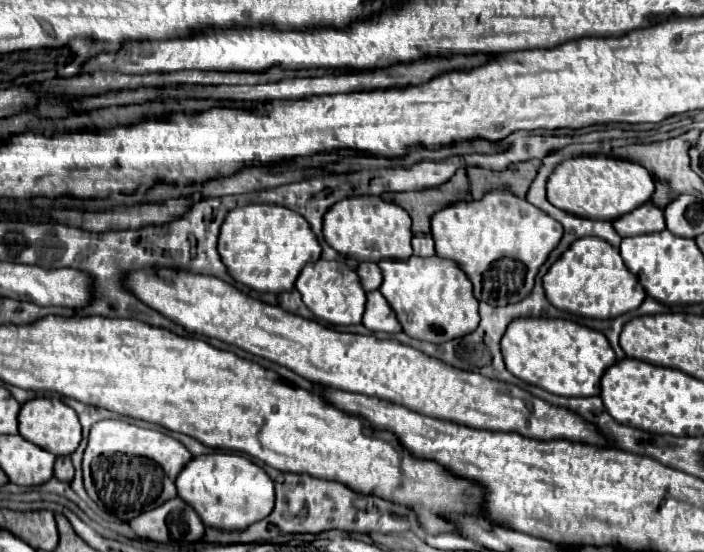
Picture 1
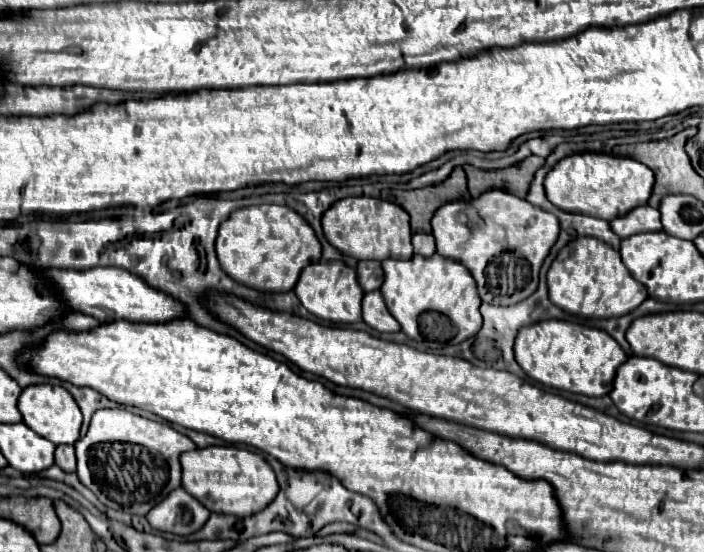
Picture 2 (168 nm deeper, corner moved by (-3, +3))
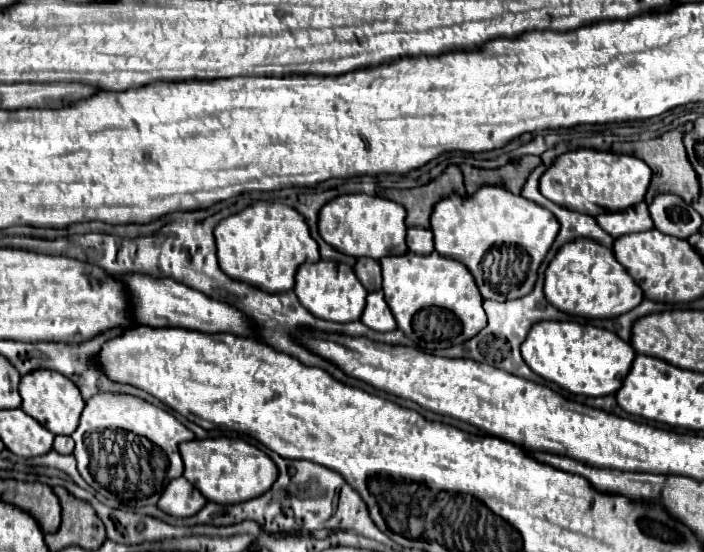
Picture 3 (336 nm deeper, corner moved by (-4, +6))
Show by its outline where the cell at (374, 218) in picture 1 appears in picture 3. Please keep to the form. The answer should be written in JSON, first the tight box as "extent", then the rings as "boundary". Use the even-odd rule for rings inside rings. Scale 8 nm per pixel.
{"extent":[318,193,408,259],"boundary":[[[364,193],[340,195],[320,209],[318,229],[320,237],[344,255],[382,259],[386,255],[402,255],[408,251],[404,217],[404,207],[390,199],[370,197]]]}

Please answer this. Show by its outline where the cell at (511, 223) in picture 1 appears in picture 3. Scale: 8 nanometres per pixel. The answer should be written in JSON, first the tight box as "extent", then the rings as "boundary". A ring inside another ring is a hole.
{"extent":[430,185,560,301],"boundary":[[[494,185],[480,187],[472,197],[454,195],[454,197],[446,197],[438,201],[430,217],[430,227],[434,233],[436,251],[440,255],[462,261],[470,269],[482,297],[492,299],[492,301],[520,299],[532,291],[536,283],[536,271],[560,231],[558,219],[548,209],[520,195],[512,195],[504,187],[494,187]]]}

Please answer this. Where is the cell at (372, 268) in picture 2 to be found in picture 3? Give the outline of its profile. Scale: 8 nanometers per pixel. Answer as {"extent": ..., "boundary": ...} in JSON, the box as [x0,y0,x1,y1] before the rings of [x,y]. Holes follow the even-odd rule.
{"extent":[354,257,382,291],"boundary":[[[360,257],[354,265],[356,277],[362,281],[362,285],[368,291],[380,291],[382,289],[382,275],[380,275],[380,263],[370,257]]]}

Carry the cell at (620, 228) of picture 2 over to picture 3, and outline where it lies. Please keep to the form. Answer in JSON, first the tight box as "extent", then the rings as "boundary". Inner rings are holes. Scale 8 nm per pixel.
{"extent":[596,203,654,239],"boundary":[[[646,203],[632,205],[630,209],[624,209],[618,213],[596,215],[596,221],[614,239],[620,235],[628,235],[628,233],[636,233],[636,231],[648,231],[654,227]]]}

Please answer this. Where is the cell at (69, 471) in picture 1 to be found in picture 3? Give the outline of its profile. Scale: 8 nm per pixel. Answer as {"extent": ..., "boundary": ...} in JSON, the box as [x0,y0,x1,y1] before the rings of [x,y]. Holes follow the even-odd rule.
{"extent":[54,437,74,455],"boundary":[[[56,437],[54,439],[54,451],[62,453],[62,455],[70,455],[74,451],[74,441],[72,437]]]}

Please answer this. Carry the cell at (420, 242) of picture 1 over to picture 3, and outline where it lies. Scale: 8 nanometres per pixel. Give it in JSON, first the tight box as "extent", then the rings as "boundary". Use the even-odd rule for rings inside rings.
{"extent":[406,227,434,253],"boundary":[[[410,227],[408,235],[406,235],[406,245],[410,251],[414,253],[432,253],[434,251],[434,237],[430,229],[422,229],[422,227]]]}

